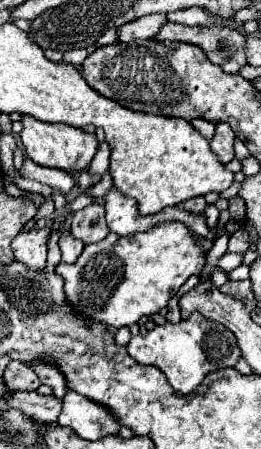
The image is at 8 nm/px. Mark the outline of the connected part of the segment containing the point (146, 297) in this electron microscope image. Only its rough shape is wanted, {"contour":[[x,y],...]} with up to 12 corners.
{"contour":[[181,222],[87,244],[67,300],[121,328],[203,274]]}

